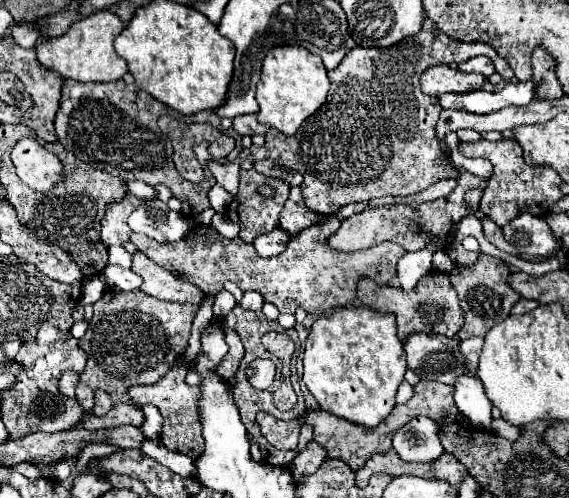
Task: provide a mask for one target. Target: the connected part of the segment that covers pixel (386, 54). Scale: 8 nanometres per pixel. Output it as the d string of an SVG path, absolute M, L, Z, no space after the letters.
M431 19L423 21L423 29L413 39L403 39L397 43L397 47L389 49L367 49L367 47L355 47L349 51L349 55L341 61L341 65L329 73L331 89L327 95L327 101L321 105L321 109L305 119L305 123L299 127L299 131L291 137L281 135L277 129L269 129L265 133L265 145L263 147L249 147L241 151L239 161L273 161L279 167L295 169L303 175L301 183L301 195L305 205L319 213L319 215L335 215L343 205L357 203L357 201L371 201L375 197L407 197L419 191L425 191L429 185L437 183L439 179L457 179L459 173L455 167L451 167L451 155L443 147L443 143L435 135L435 125L441 113L441 105L437 99L423 95L419 89L419 77L421 73L439 63L463 63L477 57L487 55L495 67L497 73L509 81L513 77L513 69L485 43L461 43L455 39L449 39Z

